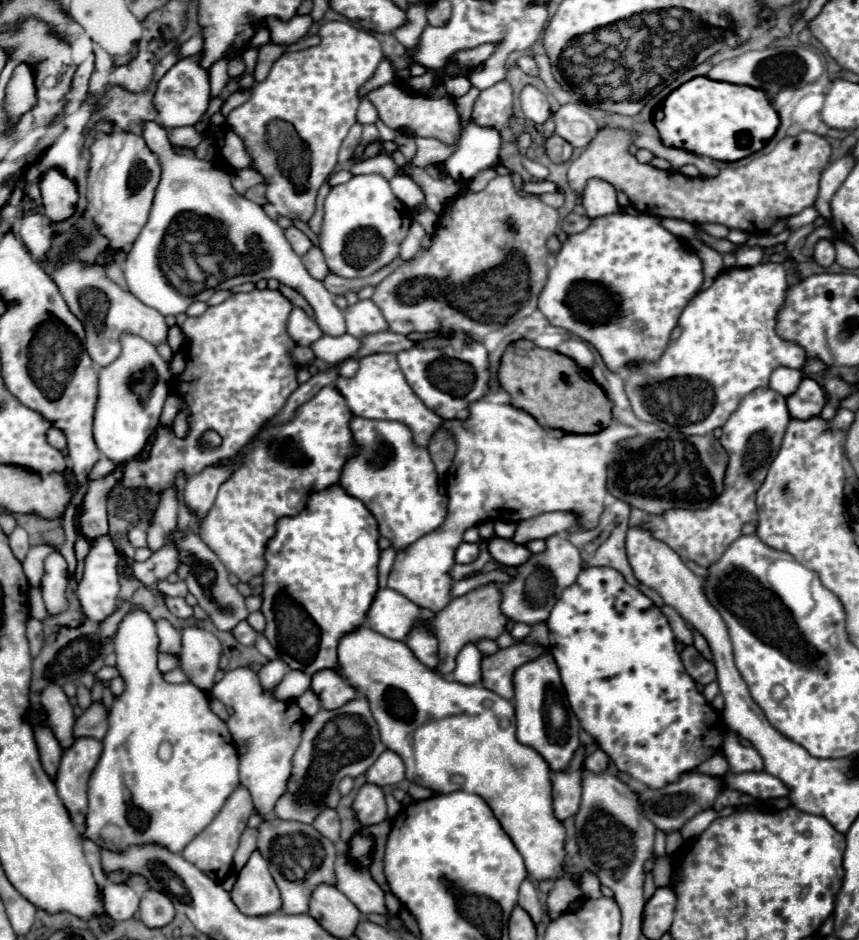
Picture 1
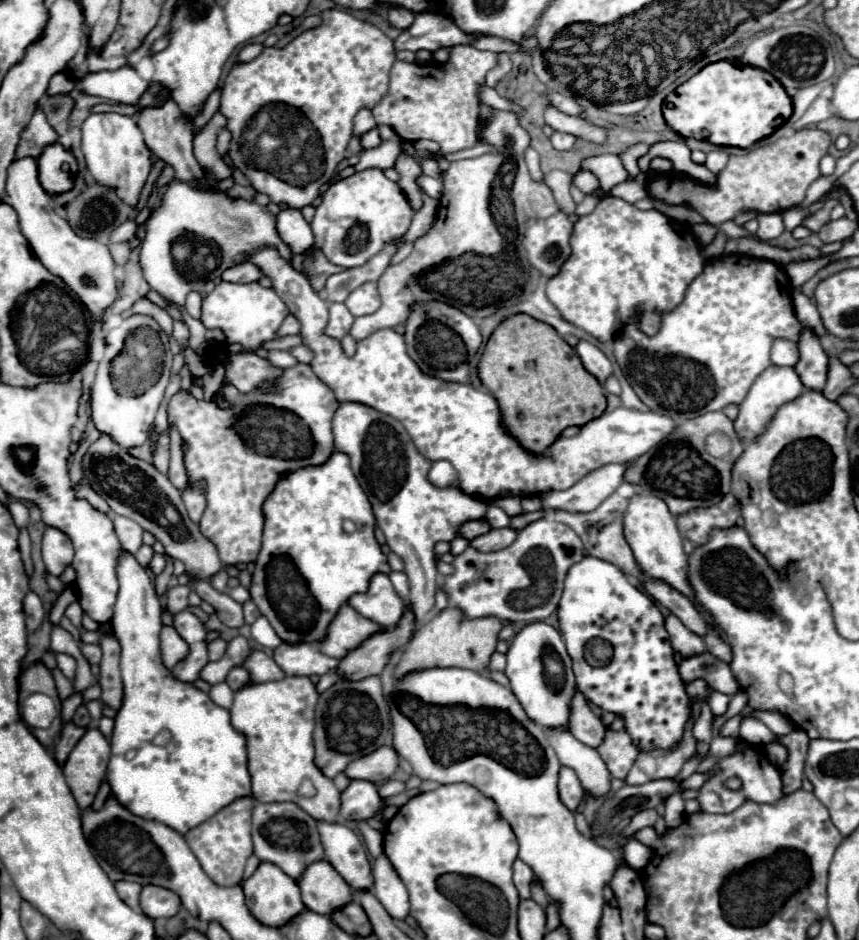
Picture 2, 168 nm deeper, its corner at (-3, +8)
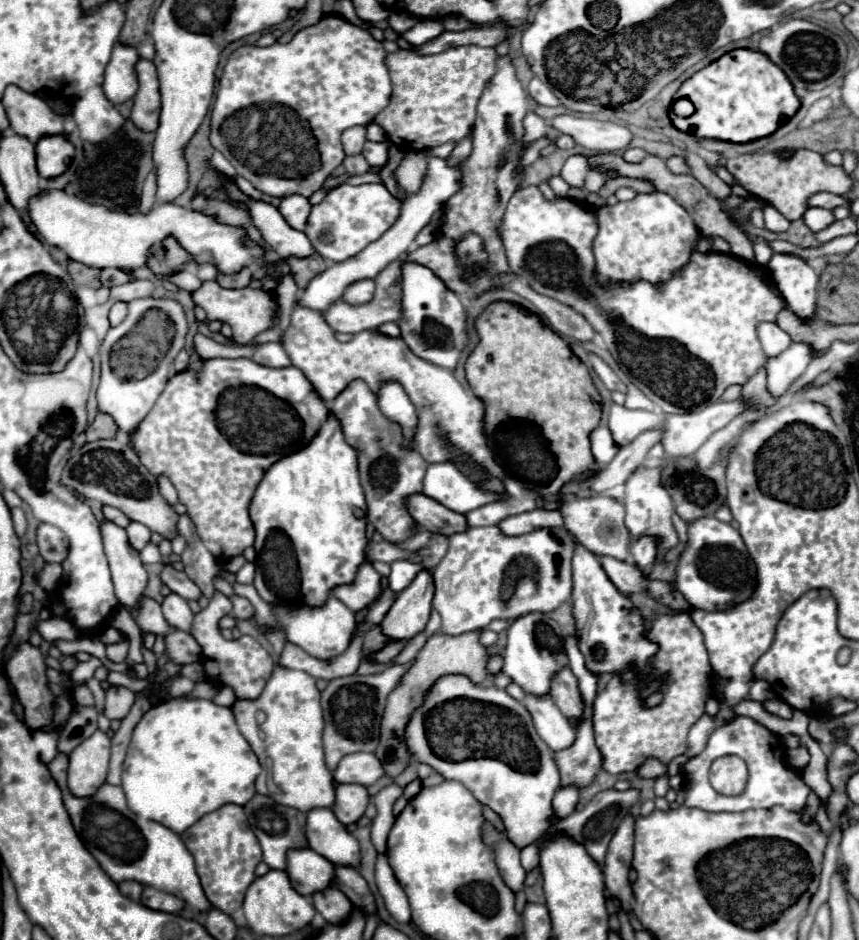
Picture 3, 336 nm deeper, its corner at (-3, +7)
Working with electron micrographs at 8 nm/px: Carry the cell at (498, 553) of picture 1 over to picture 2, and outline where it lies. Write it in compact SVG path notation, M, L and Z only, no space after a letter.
M471 520L471 522L465 522L461 526L461 536L467 538L467 540L473 540L481 534L487 534L489 530L491 530L491 526L489 526L487 520Z

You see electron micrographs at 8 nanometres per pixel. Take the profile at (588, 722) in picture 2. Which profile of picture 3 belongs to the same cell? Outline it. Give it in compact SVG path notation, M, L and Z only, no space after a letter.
M563 667L559 673L555 673L555 677L551 679L549 695L565 717L581 717L583 701L577 689L577 677L571 673L569 667Z

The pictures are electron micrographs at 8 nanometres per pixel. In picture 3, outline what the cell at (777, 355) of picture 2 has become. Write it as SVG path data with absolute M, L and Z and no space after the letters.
M761 321L757 325L757 337L759 337L761 347L763 347L767 357L779 355L791 343L791 337L783 329L779 329L779 325L777 323L769 323L769 321Z

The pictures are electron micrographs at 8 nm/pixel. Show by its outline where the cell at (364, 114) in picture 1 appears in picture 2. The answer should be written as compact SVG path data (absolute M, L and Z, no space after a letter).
M361 108L361 110L357 112L353 124L355 124L355 128L353 128L353 134L355 134L355 136L361 136L361 134L365 134L365 132L369 132L371 128L377 126L377 124L375 124L375 118L373 118L373 114L371 114L369 108Z

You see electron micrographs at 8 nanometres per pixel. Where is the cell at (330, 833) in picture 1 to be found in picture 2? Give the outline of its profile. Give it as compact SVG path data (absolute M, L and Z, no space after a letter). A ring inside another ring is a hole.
M235 666L227 684L245 684L235 692L235 700L231 706L231 726L241 732L247 740L249 754L249 774L251 774L251 790L253 798L259 802L295 802L315 820L323 820L335 824L339 820L339 796L341 792L335 788L333 780L321 774L321 770L313 764L313 712L319 694L315 692L315 684L307 676L285 676L279 682L249 682L249 672L243 666ZM309 778L315 786L315 796L301 796L299 786Z

